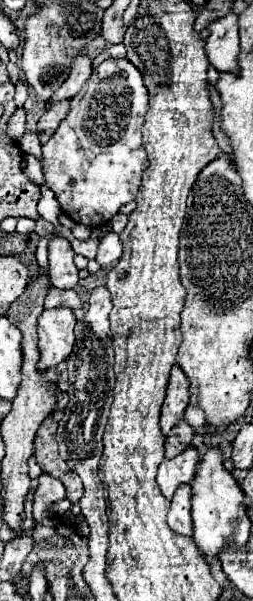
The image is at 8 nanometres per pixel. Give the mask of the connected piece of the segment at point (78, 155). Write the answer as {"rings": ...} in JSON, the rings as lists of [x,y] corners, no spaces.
{"rings":[[[107,58],[103,60],[91,78],[83,84],[81,92],[73,96],[69,114],[59,124],[57,132],[43,144],[41,166],[47,186],[55,192],[61,210],[75,222],[97,228],[111,220],[119,208],[137,196],[141,176],[149,166],[145,148],[141,144],[141,124],[147,112],[147,88],[143,84],[141,72],[127,58]]]}

